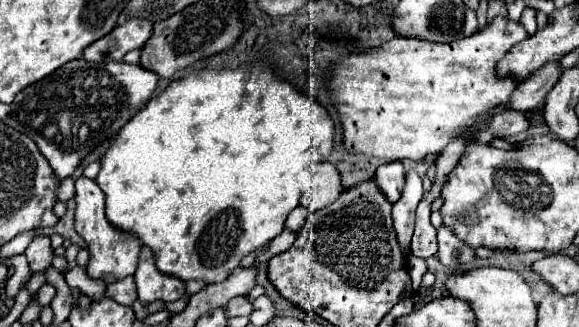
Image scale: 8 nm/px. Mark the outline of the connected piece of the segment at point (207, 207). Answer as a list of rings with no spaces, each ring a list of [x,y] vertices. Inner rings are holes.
[[[255,62],[251,68],[237,68],[237,70],[199,70],[189,74],[183,80],[173,82],[163,94],[155,96],[141,112],[137,112],[115,136],[109,144],[105,154],[101,156],[101,168],[95,178],[99,188],[105,192],[105,216],[107,220],[133,236],[139,238],[143,246],[149,246],[155,254],[157,268],[173,278],[183,282],[189,280],[205,280],[209,284],[217,284],[229,278],[229,274],[239,266],[241,258],[253,250],[263,248],[275,236],[283,232],[285,218],[289,212],[299,204],[301,188],[297,182],[297,174],[311,162],[325,162],[333,148],[333,120],[329,112],[311,102],[303,92],[295,90],[289,82],[281,80],[271,72],[271,68],[263,62]]]

